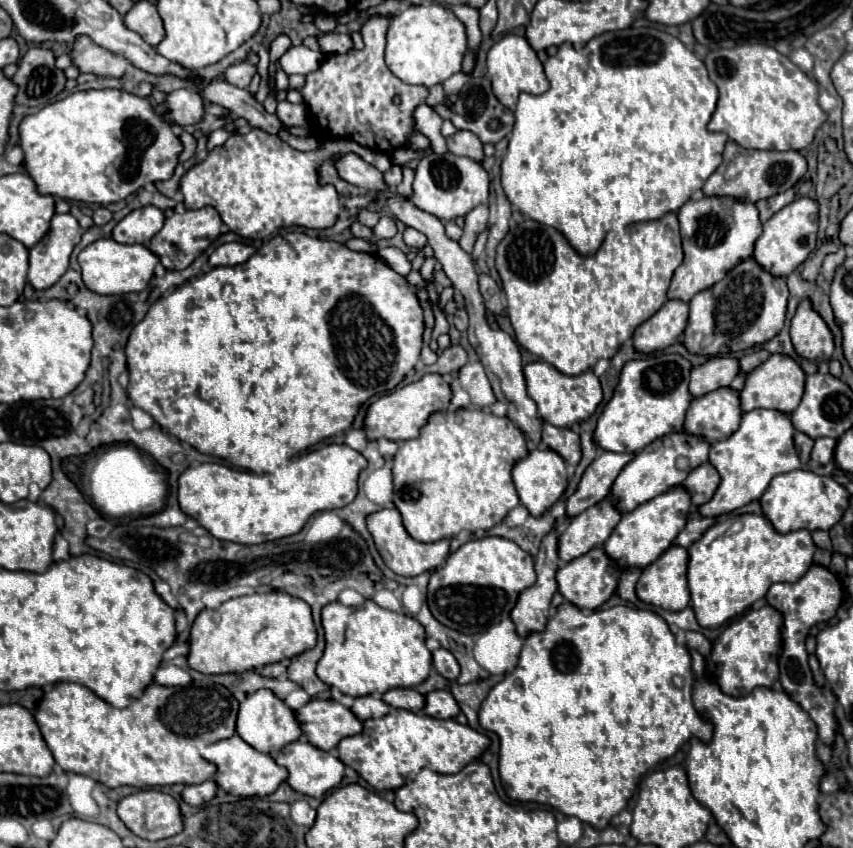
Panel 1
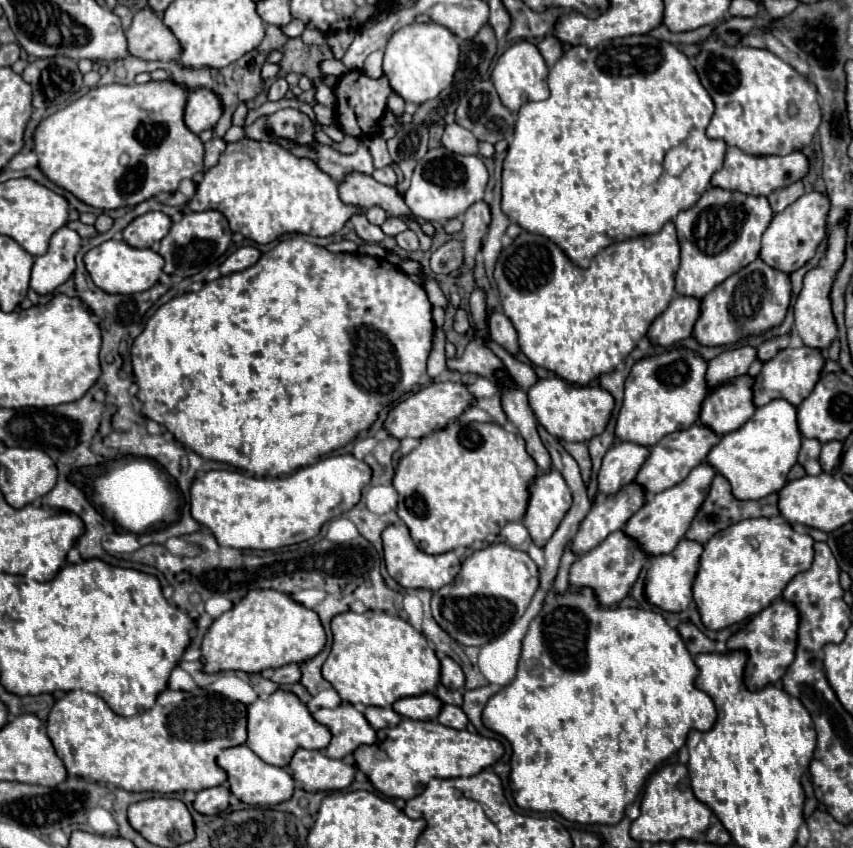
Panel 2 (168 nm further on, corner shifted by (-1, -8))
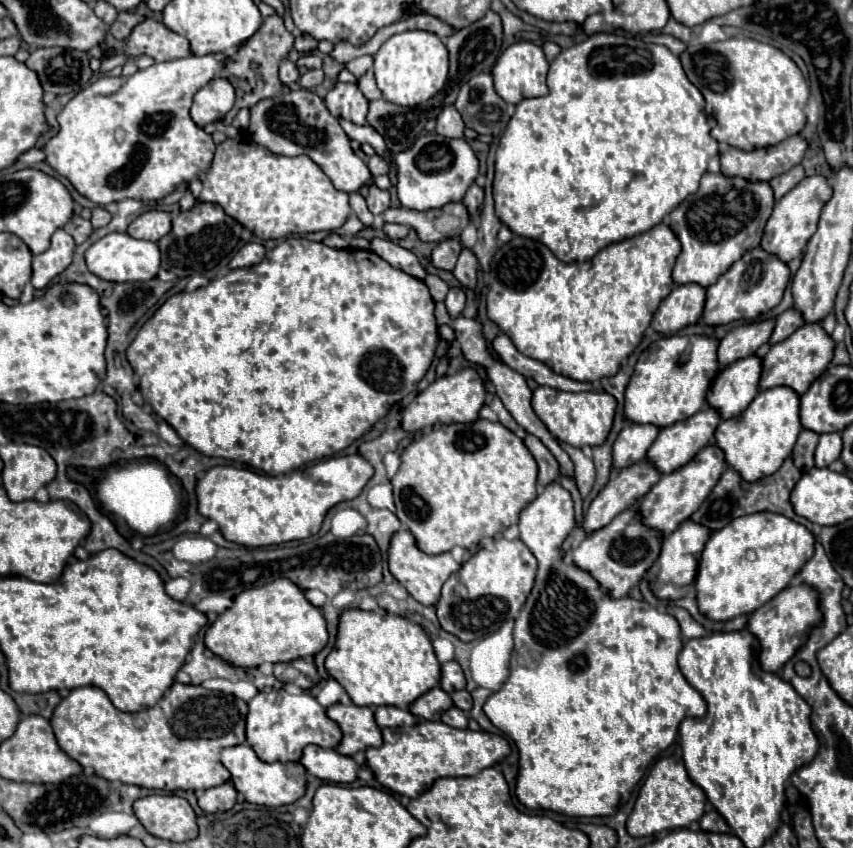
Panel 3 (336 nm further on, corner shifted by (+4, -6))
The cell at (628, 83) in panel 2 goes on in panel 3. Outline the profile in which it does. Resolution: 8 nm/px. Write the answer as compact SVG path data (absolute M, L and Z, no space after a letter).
M593 34L585 42L565 48L553 62L547 74L549 94L533 100L521 100L511 116L495 152L495 180L493 198L497 218L509 226L511 232L545 244L563 262L587 262L599 250L613 242L637 236L655 224L659 224L675 206L679 206L689 194L697 192L701 176L707 172L707 164L719 154L717 140L709 134L711 126L705 114L705 100L701 92L687 80L679 58L665 46L647 44L637 38L615 38L613 34Z

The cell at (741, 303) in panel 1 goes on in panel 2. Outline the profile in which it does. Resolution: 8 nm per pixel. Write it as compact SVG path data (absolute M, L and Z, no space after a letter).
M760 258L740 268L734 276L726 278L718 288L702 298L700 318L694 326L694 338L700 346L716 348L736 344L746 336L760 336L774 326L780 326L790 306L790 278L764 264Z

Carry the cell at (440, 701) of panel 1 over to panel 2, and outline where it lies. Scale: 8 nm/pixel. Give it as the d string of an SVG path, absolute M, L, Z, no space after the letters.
M450 704L442 706L438 722L444 724L444 726L450 726L450 728L456 728L456 730L464 730L466 724L468 724L466 714L462 712L462 708L460 706L450 706Z

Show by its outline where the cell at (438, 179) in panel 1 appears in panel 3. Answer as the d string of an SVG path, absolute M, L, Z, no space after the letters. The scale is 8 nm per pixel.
M437 132L419 136L409 150L395 156L395 166L399 202L413 210L431 210L459 202L479 172L477 156L465 138L443 138Z

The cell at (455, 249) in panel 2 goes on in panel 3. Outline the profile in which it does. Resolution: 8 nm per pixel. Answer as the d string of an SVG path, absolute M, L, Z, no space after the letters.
M449 238L449 240L441 240L435 250L433 250L433 266L435 268L441 268L441 270L453 270L457 258L459 258L459 252L461 252L461 242L457 238Z

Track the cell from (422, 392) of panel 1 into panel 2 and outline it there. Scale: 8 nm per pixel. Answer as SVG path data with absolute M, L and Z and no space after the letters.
M432 382L430 386L410 394L408 398L404 398L402 402L396 404L396 408L392 408L384 420L384 430L392 436L392 438L422 438L442 426L448 424L448 420L460 416L468 406L472 404L472 394L468 392L468 388L462 382Z

